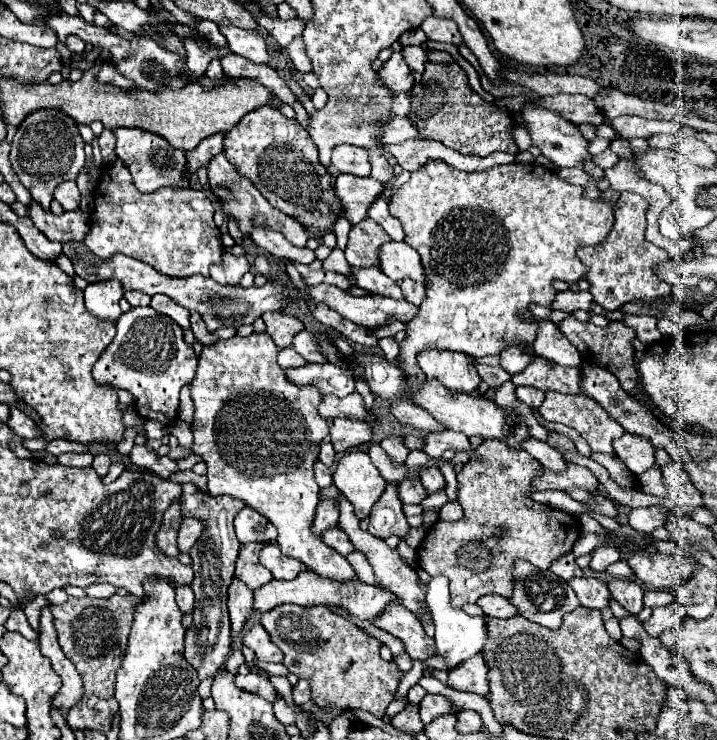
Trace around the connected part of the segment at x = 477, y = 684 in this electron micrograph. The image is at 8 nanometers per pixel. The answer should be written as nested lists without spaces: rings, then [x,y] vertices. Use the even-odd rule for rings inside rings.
[[[477,653],[477,657],[469,657],[469,661],[463,661],[461,665],[457,665],[457,669],[451,669],[449,685],[459,691],[471,691],[487,697],[487,665],[481,653]]]

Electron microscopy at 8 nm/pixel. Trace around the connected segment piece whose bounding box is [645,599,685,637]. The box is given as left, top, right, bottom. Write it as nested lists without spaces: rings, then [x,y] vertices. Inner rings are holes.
[[[673,599],[669,605],[653,609],[651,619],[645,621],[645,631],[651,637],[657,637],[659,633],[663,633],[663,631],[679,625],[683,619],[685,619],[685,607],[677,599]]]

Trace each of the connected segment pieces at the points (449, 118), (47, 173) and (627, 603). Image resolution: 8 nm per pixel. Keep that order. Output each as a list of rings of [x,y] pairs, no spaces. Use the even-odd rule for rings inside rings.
[[[425,63],[423,81],[411,89],[411,113],[409,119],[419,129],[419,139],[435,139],[449,149],[463,155],[487,157],[493,151],[517,153],[519,147],[511,137],[511,115],[487,101],[483,101],[471,87],[469,77],[461,65],[449,63]]]
[[[37,109],[37,113],[29,113],[29,117],[25,117],[11,141],[11,165],[15,173],[31,197],[45,209],[49,209],[53,201],[55,187],[63,181],[75,179],[83,169],[85,141],[81,139],[77,125],[79,123],[67,113],[57,109]]]
[[[613,579],[607,587],[613,599],[617,599],[617,603],[631,615],[637,615],[643,609],[643,589],[639,583],[629,579]]]

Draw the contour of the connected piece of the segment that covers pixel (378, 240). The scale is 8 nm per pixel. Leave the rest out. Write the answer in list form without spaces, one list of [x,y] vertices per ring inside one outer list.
[[[365,219],[351,227],[345,257],[350,266],[357,269],[379,265],[377,247],[389,239],[391,237],[373,219]]]

